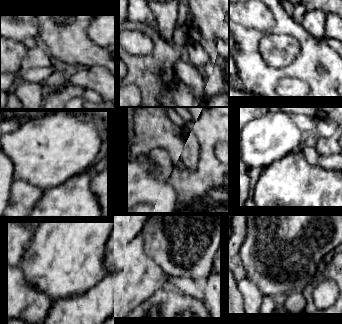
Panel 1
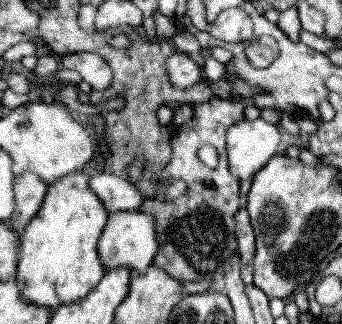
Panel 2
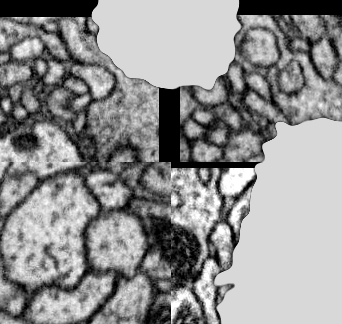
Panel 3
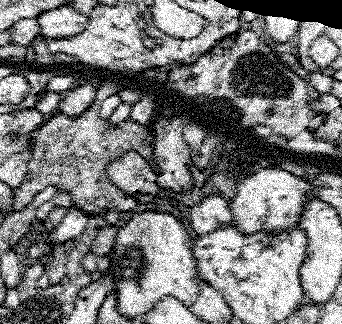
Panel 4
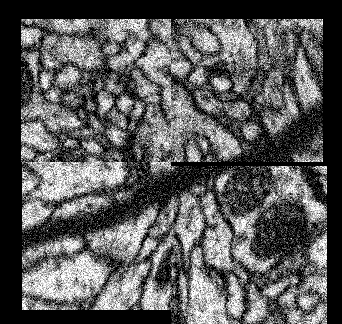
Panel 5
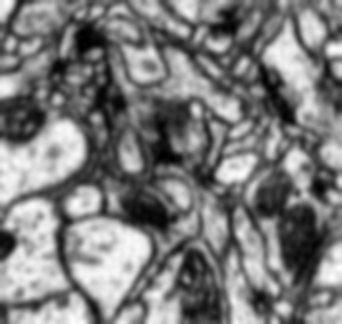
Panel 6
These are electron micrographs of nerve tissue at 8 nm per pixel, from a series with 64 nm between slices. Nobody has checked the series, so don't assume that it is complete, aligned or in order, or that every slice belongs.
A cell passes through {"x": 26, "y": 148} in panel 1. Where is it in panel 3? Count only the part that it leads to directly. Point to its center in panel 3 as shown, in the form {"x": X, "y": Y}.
{"x": 35, "y": 156}

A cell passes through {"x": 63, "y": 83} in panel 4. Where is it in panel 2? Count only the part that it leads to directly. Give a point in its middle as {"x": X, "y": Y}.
{"x": 216, "y": 72}

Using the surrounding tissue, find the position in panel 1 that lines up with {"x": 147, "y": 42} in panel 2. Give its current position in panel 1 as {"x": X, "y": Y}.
{"x": 162, "y": 46}

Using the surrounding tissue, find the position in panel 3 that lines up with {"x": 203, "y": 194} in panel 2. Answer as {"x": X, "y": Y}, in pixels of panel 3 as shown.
{"x": 187, "y": 205}

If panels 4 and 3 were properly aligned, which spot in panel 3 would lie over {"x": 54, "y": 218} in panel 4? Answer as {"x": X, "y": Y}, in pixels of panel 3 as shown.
{"x": 74, "y": 87}

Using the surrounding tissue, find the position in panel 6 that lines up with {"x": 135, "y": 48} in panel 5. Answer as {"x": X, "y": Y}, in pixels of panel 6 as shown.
{"x": 98, "y": 10}

